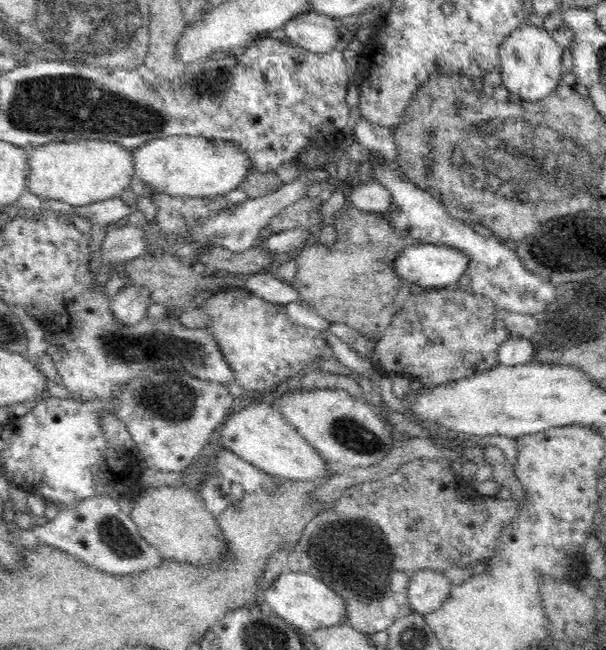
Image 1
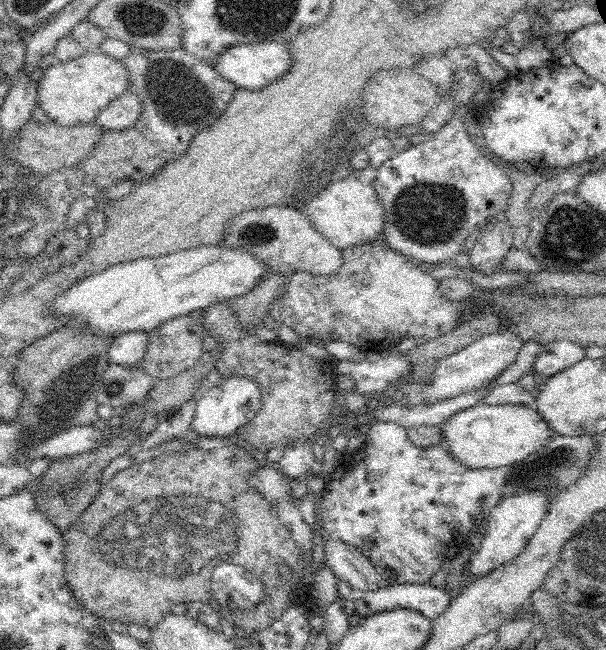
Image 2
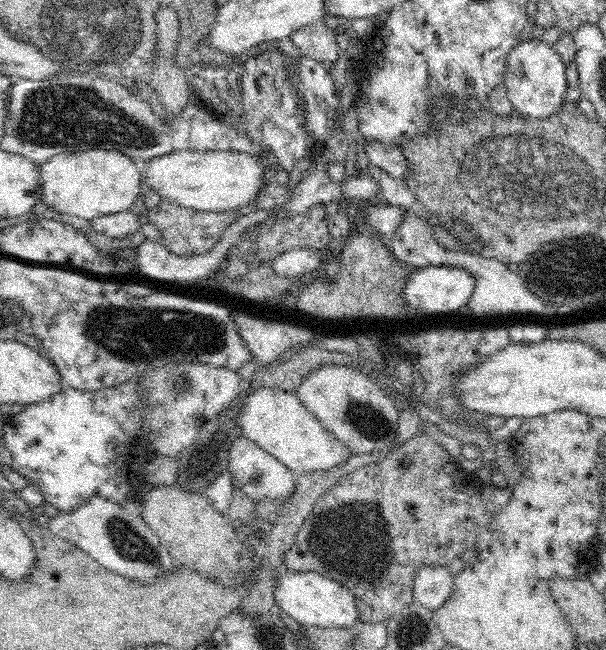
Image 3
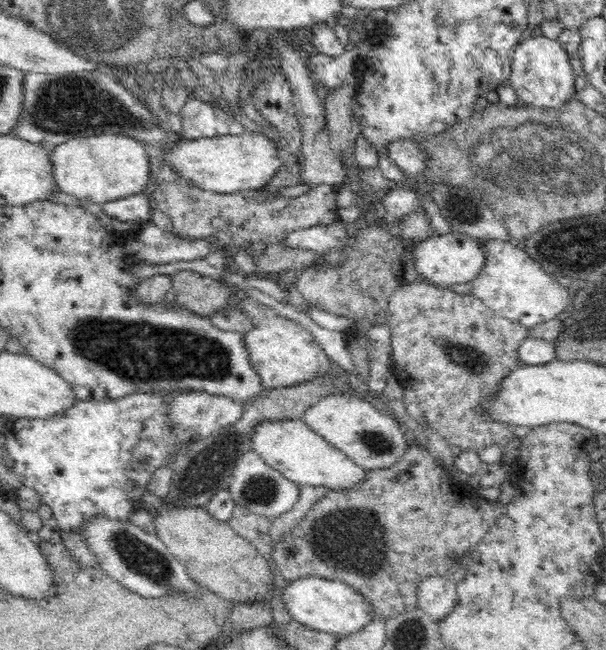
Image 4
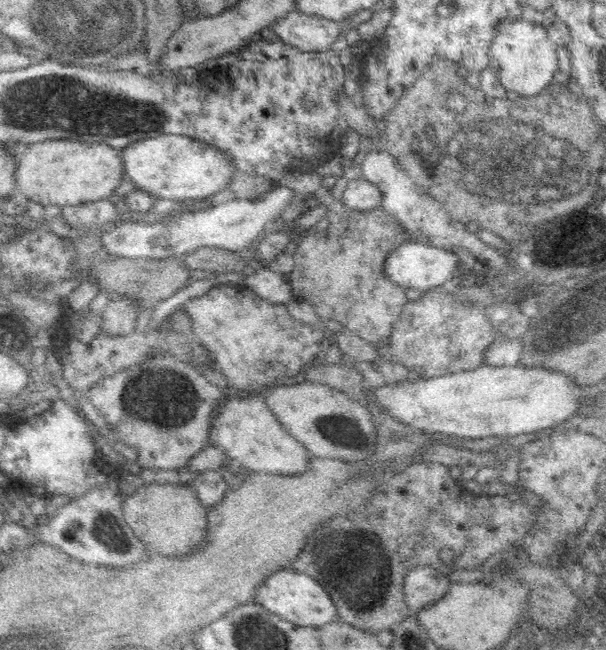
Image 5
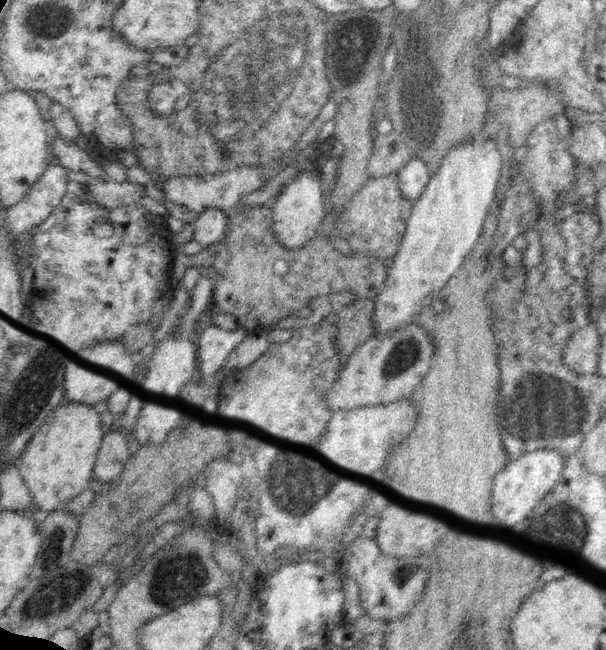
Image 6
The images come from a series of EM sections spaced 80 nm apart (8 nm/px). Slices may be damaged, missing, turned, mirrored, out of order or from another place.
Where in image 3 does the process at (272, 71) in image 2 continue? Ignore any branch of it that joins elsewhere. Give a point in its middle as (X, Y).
(313, 601)

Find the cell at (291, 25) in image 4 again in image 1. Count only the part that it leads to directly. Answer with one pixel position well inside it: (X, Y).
(256, 10)

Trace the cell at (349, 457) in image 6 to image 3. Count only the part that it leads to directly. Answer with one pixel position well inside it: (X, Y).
(279, 421)

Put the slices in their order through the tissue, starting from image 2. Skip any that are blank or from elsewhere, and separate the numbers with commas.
2, 6, 5, 1, 3, 4

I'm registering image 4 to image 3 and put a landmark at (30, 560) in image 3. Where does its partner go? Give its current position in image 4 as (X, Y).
(30, 566)

